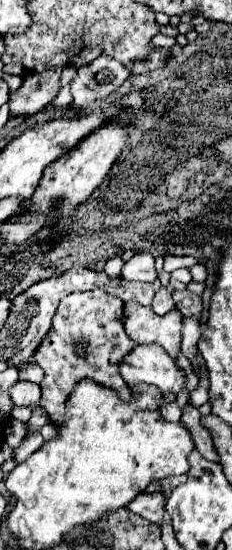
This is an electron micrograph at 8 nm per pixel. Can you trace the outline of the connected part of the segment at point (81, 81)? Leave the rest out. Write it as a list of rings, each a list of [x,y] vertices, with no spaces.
[[[98,56],[90,64],[78,68],[74,80],[70,82],[74,108],[94,106],[102,98],[116,92],[130,74],[132,72],[112,56]]]

